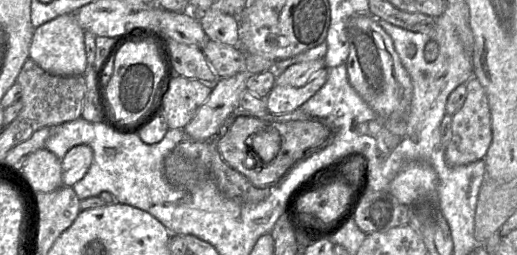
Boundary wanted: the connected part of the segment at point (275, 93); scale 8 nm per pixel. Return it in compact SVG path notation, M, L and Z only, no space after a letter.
M328 68L315 72L301 87L274 85L265 97L266 108L274 114L289 113L310 99L327 81Z

